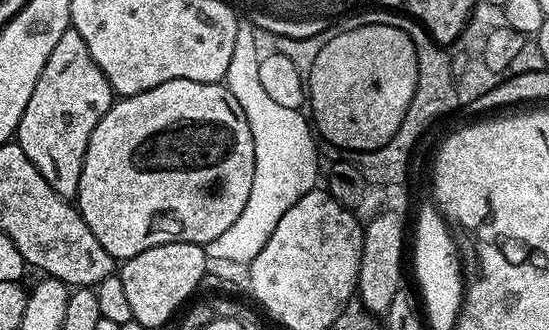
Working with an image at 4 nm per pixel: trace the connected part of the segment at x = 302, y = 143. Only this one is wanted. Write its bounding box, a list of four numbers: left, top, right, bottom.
[206,23,316,264]

